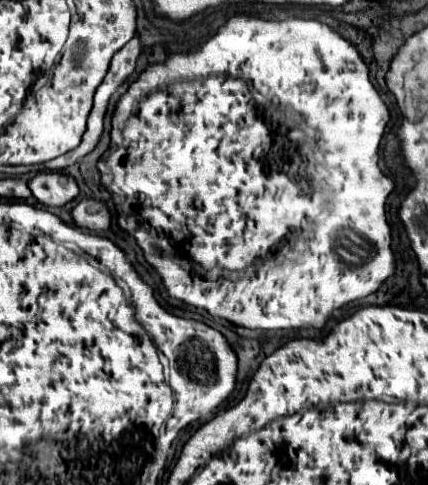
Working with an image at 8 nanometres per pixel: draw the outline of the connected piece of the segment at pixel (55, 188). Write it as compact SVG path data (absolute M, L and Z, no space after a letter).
M52 170L38 172L28 182L28 186L30 186L34 198L38 202L42 202L44 206L64 206L80 194L80 188L70 174L52 172Z

